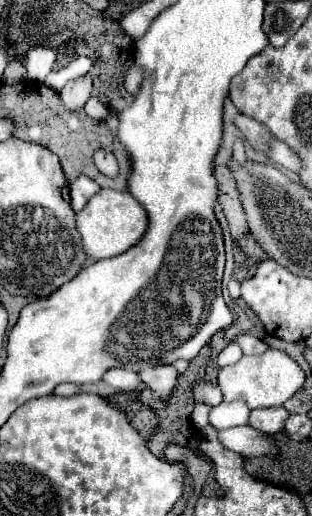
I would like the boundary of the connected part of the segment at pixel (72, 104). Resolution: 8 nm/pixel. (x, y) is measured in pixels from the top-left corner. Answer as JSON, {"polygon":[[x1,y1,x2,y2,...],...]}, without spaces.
{"polygon":[[83,77,83,79,75,79,75,81,69,81,59,97,63,101,63,107,67,111,81,111,83,105,87,103,87,99,91,97,91,77]]}

